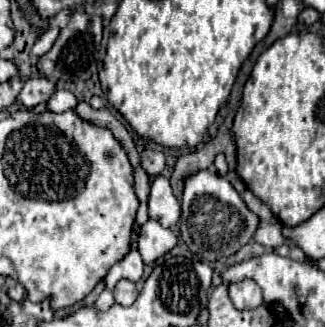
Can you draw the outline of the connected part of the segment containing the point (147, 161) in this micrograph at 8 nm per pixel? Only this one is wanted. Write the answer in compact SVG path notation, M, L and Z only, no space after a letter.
M145 150L141 154L141 166L149 176L159 176L165 168L165 156L163 152L155 152L155 150Z

